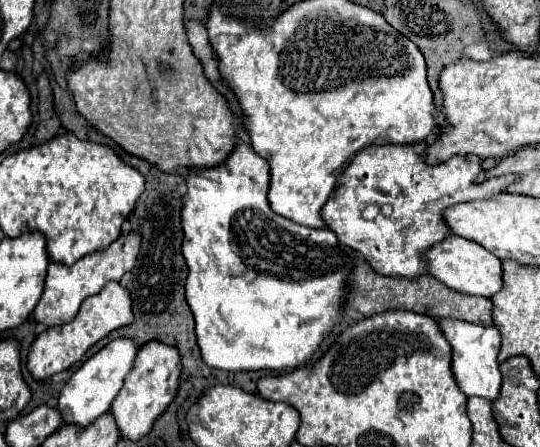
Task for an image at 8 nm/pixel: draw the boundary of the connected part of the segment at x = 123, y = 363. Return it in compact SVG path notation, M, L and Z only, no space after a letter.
M128 338L112 340L106 348L102 348L98 354L94 354L90 360L86 360L72 378L64 384L60 398L58 398L58 412L62 416L64 424L76 424L76 426L90 426L98 416L108 412L112 400L122 388L124 376L132 370L134 356L138 352L138 346Z

